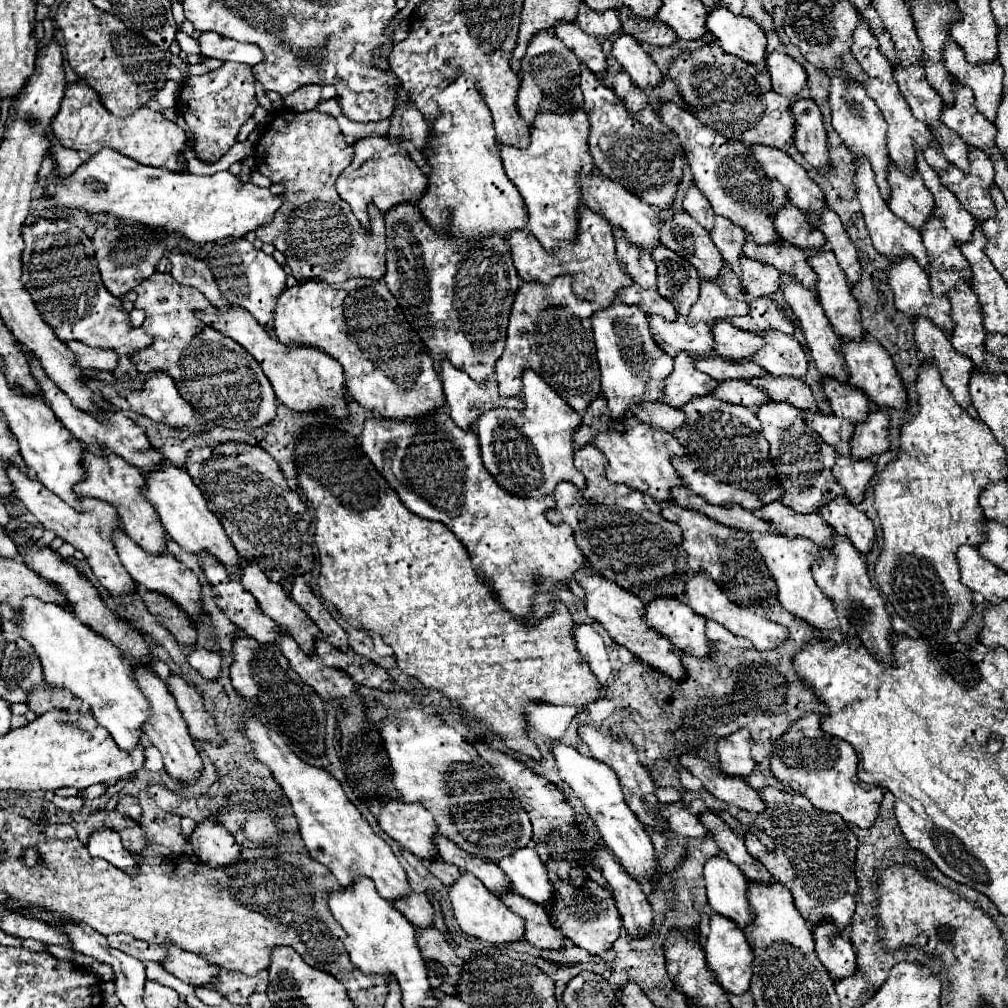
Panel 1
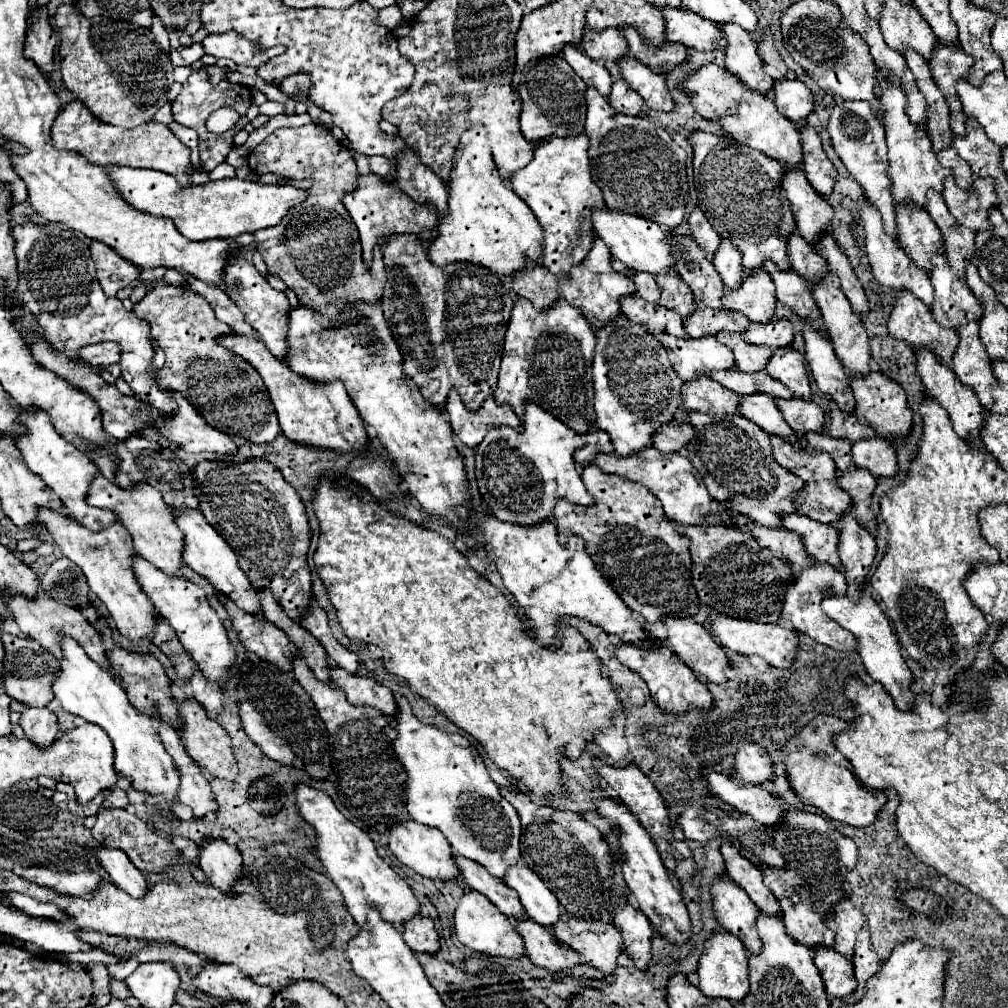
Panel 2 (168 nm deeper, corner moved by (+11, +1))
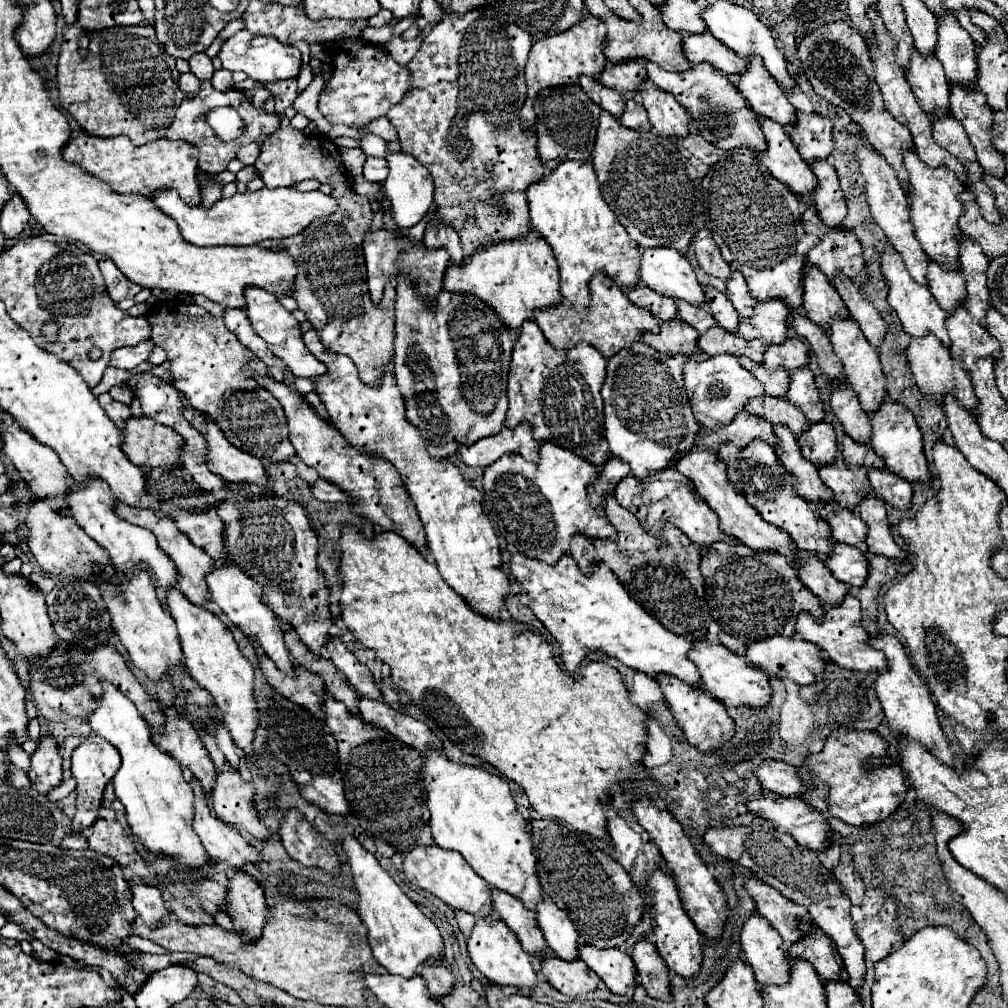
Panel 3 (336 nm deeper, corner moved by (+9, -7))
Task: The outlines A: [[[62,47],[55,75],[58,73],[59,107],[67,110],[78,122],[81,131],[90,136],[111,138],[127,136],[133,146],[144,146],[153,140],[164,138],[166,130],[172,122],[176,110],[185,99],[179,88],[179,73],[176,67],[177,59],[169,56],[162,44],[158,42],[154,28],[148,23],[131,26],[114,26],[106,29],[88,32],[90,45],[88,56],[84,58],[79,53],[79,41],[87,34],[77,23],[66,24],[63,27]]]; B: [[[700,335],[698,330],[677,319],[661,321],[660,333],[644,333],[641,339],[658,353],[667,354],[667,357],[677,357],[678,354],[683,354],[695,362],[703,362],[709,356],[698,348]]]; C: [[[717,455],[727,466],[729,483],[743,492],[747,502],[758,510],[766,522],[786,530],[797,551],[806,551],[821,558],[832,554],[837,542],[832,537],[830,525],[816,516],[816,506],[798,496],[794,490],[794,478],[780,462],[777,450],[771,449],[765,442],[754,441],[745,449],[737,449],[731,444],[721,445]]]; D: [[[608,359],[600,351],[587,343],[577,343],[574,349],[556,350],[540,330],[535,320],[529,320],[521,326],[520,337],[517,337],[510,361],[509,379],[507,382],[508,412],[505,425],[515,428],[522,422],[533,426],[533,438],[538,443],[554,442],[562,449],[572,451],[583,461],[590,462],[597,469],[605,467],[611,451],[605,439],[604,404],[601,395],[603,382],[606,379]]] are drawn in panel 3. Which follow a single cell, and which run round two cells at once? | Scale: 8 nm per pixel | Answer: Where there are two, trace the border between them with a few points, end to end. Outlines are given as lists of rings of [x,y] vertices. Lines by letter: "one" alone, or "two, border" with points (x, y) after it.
A: one
B: one
C: one
D: one

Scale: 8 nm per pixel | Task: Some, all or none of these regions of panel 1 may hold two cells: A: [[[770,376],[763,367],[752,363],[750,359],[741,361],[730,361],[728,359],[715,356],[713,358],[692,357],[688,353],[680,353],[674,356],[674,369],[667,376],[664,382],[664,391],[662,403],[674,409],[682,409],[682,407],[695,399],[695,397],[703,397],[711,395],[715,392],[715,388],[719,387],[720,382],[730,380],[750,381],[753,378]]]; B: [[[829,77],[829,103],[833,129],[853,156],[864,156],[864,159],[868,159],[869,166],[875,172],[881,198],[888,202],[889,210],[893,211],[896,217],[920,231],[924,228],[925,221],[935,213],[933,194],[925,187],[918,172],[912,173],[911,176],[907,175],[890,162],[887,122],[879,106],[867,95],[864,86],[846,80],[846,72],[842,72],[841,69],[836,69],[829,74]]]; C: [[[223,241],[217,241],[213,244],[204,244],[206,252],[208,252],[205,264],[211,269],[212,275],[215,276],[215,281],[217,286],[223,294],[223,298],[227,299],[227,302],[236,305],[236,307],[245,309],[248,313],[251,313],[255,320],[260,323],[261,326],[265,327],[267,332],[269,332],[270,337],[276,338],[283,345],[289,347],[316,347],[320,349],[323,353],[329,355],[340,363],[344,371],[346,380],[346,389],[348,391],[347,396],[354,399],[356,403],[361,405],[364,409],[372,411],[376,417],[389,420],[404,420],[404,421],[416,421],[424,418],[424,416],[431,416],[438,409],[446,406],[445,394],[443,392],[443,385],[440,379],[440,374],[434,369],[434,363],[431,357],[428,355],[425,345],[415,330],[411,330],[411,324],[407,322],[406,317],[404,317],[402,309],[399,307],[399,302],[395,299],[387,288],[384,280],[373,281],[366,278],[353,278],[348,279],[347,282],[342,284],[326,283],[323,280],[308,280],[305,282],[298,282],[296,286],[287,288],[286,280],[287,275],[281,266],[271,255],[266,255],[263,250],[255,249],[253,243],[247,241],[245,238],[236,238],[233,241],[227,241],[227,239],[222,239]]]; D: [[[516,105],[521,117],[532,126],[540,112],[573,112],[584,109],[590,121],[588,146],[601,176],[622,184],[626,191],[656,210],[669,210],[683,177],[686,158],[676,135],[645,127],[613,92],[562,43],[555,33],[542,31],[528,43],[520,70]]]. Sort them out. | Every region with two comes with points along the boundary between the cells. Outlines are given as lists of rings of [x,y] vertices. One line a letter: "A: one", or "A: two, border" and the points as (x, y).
A: two, border (693, 357), (694, 365), (699, 370), (719, 382)
B: two, border (891, 163), (887, 167), (887, 181), (890, 188), (888, 202)
C: two, border (286, 288), (275, 300), (273, 329), (276, 337)
D: two, border (582, 66), (579, 69), (579, 76), (577, 78), (582, 92), (582, 108)

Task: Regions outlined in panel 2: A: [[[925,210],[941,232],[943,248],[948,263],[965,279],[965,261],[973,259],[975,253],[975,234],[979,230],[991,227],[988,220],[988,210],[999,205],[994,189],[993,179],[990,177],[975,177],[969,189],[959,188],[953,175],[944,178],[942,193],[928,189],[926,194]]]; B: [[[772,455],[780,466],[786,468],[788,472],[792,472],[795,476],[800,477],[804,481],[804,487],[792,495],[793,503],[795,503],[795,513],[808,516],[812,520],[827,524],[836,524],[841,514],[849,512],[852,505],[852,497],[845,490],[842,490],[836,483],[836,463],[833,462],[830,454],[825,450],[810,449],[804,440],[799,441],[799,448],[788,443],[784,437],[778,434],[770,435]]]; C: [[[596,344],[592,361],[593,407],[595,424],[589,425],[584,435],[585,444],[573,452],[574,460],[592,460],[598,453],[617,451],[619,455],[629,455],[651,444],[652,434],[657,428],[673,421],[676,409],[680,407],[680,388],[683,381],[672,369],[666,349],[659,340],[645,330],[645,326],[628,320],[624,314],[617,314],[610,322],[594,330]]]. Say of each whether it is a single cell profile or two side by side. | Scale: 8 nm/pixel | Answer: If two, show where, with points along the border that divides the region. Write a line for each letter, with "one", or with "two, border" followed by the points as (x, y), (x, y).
A: two, border (941, 193), (941, 197), (949, 212), (960, 223), (970, 227), (975, 232)
B: one
C: two, border (595, 424), (607, 434), (615, 450)

